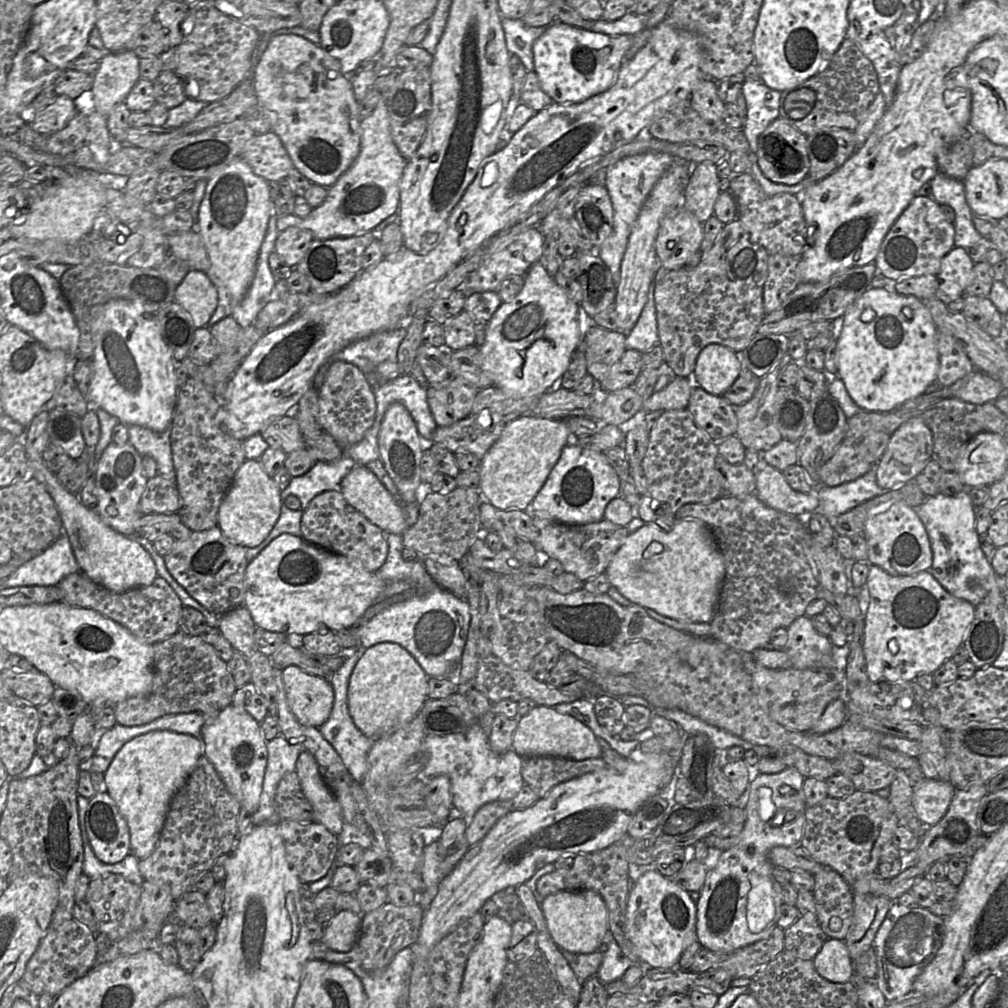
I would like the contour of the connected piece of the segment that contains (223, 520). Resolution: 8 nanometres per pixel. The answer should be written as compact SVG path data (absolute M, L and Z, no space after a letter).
M245 460L240 466L220 505L217 526L232 543L254 548L269 535L281 512L281 491L264 471L259 460Z

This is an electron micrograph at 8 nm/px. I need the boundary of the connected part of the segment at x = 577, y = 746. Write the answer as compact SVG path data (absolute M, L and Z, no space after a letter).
M535 706L528 714L518 717L512 750L521 757L550 756L576 761L600 758L602 748L593 731L576 718L557 712L553 707Z

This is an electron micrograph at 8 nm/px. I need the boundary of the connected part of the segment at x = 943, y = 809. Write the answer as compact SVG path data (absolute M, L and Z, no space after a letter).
M924 777L922 784L917 789L913 789L912 805L916 816L926 825L935 825L946 814L955 792L956 788L949 781Z

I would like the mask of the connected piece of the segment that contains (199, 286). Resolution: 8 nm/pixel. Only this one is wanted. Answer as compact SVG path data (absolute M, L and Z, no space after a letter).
M191 269L177 286L175 301L190 314L196 329L204 328L218 306L218 292L206 273Z

